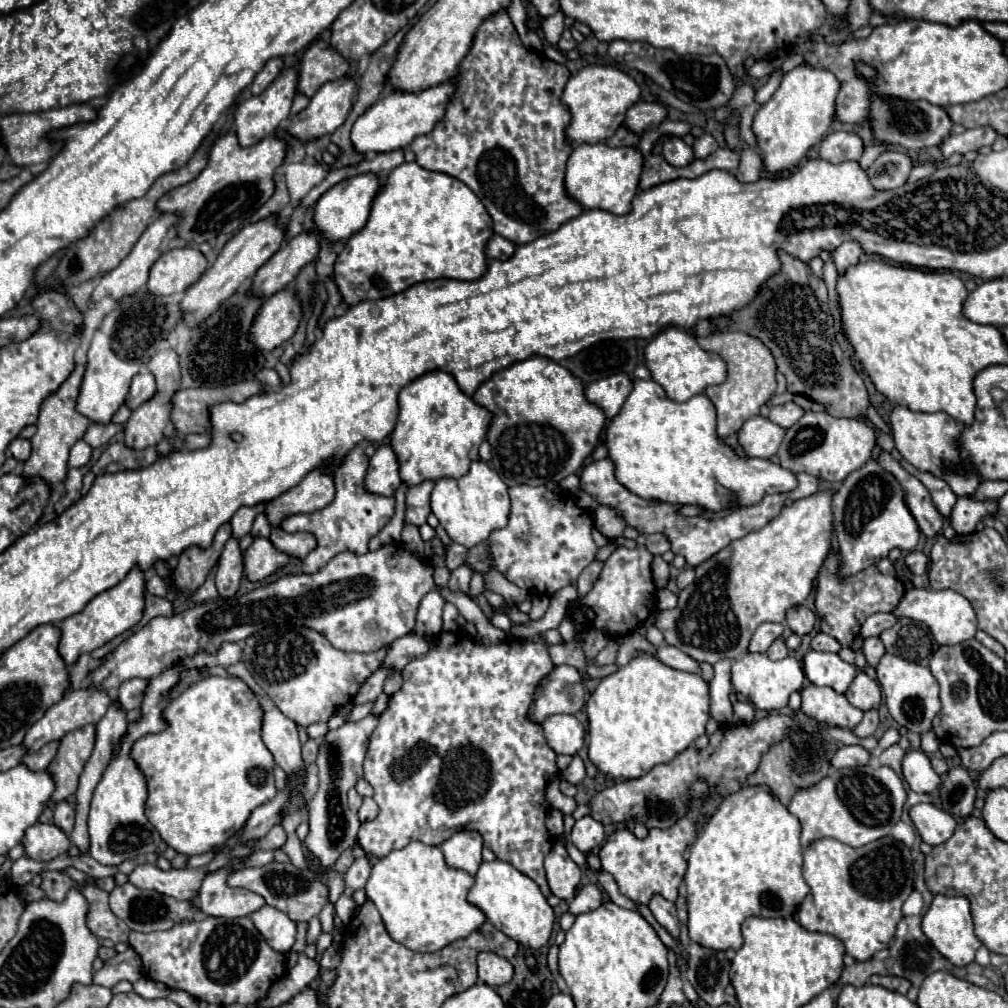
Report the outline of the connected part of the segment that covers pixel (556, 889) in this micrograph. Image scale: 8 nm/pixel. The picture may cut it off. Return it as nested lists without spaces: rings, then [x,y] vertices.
[[[562,842],[554,844],[544,866],[548,870],[548,884],[550,884],[552,894],[558,898],[564,898],[564,900],[574,898],[576,886],[580,884],[580,868],[568,856]]]

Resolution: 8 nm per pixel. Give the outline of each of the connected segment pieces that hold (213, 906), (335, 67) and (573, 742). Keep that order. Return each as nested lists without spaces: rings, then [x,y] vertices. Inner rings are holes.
[[[226,868],[208,874],[198,892],[198,908],[208,916],[248,916],[250,912],[264,906],[264,898],[246,890],[246,888],[230,888],[226,884]]]
[[[318,38],[308,46],[302,56],[298,92],[312,98],[324,82],[346,76],[348,68],[348,60],[340,56],[340,52],[336,52],[328,42]]]
[[[554,714],[548,716],[542,724],[548,746],[556,754],[574,756],[584,746],[584,726],[570,714]]]

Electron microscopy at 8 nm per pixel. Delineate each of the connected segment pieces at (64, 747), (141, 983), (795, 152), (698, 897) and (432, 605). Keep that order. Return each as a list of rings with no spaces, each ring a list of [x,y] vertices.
[[[88,724],[80,730],[68,732],[60,740],[60,748],[48,766],[48,772],[56,784],[56,790],[52,792],[52,802],[62,802],[70,798],[76,792],[80,772],[84,768],[84,762],[90,758],[94,748],[94,726]]]
[[[140,978],[140,980],[134,982],[134,992],[140,994],[142,998],[166,998],[170,988],[166,988],[160,982],[148,980],[148,978]]]
[[[800,64],[792,72],[786,72],[778,90],[758,110],[754,118],[754,134],[764,152],[764,164],[770,172],[782,172],[796,166],[808,150],[822,142],[836,114],[836,96],[840,92],[840,80],[826,68],[812,68]]]
[[[742,786],[722,798],[718,810],[708,820],[702,836],[690,846],[688,870],[684,876],[688,892],[688,934],[700,946],[712,950],[738,950],[742,946],[740,926],[748,916],[792,918],[798,904],[810,892],[802,876],[800,820],[788,812],[768,786]]]
[[[438,590],[428,592],[420,606],[418,606],[418,616],[416,616],[416,628],[414,632],[420,636],[438,636],[442,632],[442,608],[446,600]]]

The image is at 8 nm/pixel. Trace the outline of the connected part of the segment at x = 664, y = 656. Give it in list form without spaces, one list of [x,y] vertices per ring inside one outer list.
[[[662,644],[662,646],[658,646],[654,656],[656,656],[660,662],[664,662],[666,666],[670,666],[670,668],[686,670],[686,672],[698,672],[698,662],[692,660],[688,654],[680,652],[678,648],[672,648],[670,644]]]

